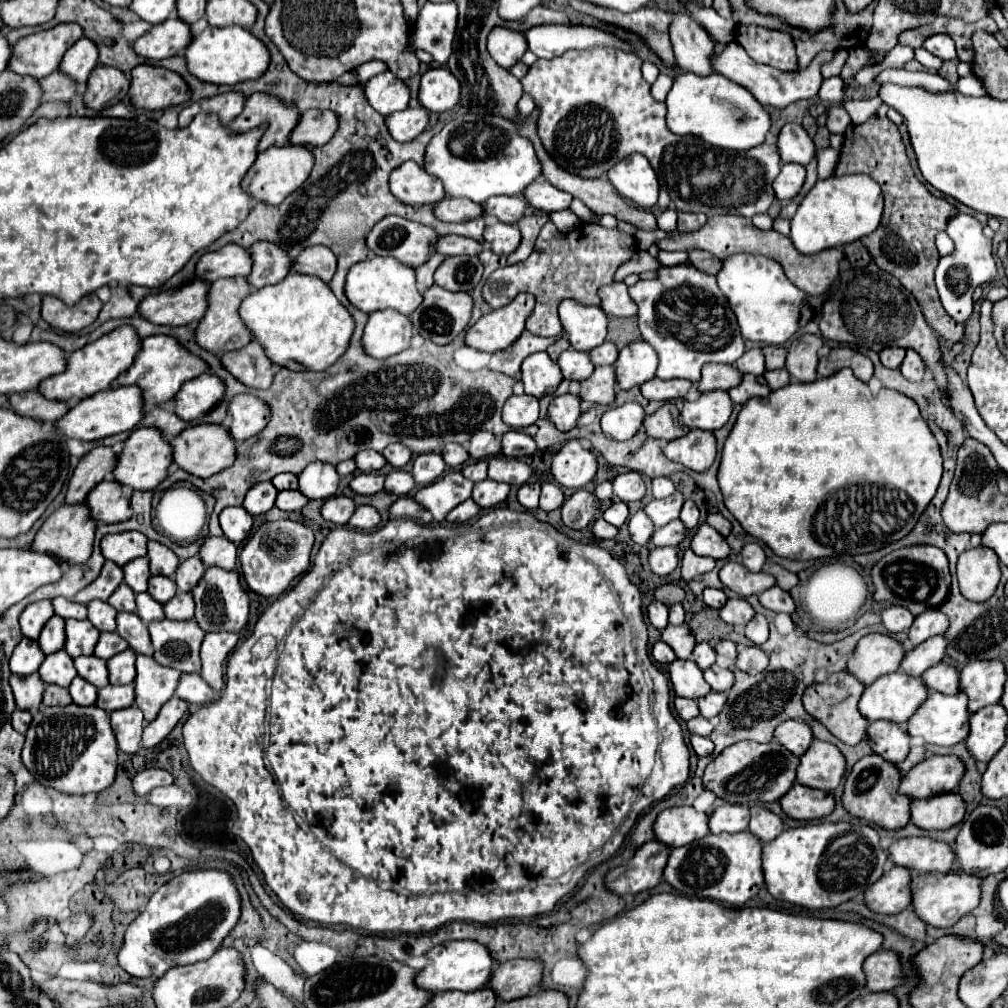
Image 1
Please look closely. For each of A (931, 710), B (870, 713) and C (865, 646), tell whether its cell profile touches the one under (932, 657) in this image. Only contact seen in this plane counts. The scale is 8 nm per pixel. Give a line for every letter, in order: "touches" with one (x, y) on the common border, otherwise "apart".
A: apart
B: touches (908, 674)
C: touches (901, 659)

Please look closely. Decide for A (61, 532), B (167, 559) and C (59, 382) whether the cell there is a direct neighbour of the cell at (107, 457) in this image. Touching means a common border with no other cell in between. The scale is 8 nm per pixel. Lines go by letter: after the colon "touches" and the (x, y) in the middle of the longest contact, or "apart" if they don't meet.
A: touches (73, 505)
B: apart
C: apart

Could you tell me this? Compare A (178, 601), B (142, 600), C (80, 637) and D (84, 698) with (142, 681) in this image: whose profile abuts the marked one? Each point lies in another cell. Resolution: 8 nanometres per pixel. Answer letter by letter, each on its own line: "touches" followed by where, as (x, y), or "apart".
A: apart
B: apart
C: apart
D: apart

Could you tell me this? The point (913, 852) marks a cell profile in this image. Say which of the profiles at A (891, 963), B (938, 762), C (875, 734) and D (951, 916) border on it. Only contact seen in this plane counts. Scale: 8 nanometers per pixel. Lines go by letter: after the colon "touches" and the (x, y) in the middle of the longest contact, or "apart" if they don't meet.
A: apart
B: apart
C: apart
D: touches (934, 871)

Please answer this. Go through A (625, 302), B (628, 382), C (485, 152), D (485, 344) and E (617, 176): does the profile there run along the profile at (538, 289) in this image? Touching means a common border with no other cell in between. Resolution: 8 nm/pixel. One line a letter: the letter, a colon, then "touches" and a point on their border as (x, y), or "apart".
A: touches (597, 291)
B: apart
C: apart
D: touches (516, 297)
E: apart

